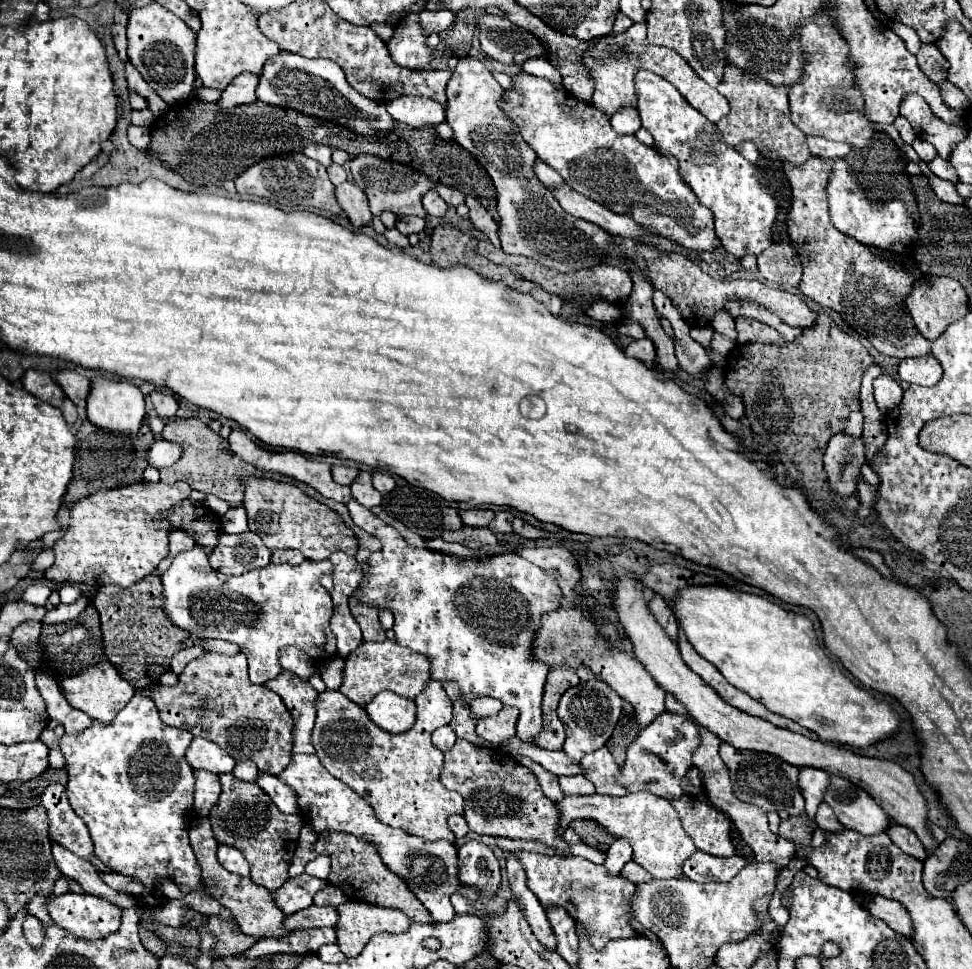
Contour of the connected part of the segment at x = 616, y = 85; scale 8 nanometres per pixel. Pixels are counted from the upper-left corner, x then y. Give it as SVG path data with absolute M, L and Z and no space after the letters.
M641 21L641 23L633 23L625 33L611 33L589 41L589 49L583 53L581 63L587 67L591 79L595 81L595 93L591 105L607 117L615 115L621 107L637 109L637 93L635 93L633 77L637 71L649 69L655 75L667 79L683 95L683 99L691 103L691 107L695 107L699 113L703 113L709 121L717 123L721 117L725 117L729 113L729 103L719 95L719 91L709 87L679 53L667 47L651 45L645 33L647 33L647 25L645 21Z

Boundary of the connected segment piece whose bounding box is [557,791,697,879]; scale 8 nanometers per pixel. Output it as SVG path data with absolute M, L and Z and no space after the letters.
M649 791L627 793L623 797L603 797L595 793L591 797L565 797L557 807L563 813L563 829L575 819L595 821L615 839L625 839L633 847L633 861L647 869L655 879L687 879L683 863L697 851L697 847L691 837L687 837L679 815L667 799L655 797Z

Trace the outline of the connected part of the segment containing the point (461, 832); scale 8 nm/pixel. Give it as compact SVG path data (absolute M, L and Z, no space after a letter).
M451 815L449 821L447 821L447 825L449 825L449 829L455 833L457 841L463 839L463 837L467 835L467 831L469 831L469 825L467 825L467 821L465 821L461 815Z

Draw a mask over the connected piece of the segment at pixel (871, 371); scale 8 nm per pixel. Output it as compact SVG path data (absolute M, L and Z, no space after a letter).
M873 363L865 369L863 373L863 381L861 381L861 391L859 391L859 401L861 401L861 413L865 417L865 425L863 425L863 443L865 443L865 457L870 466L879 453L879 449L883 447L887 433L885 433L885 425L881 419L881 411L875 403L873 397L873 381L877 377L885 375L885 367L879 363Z

